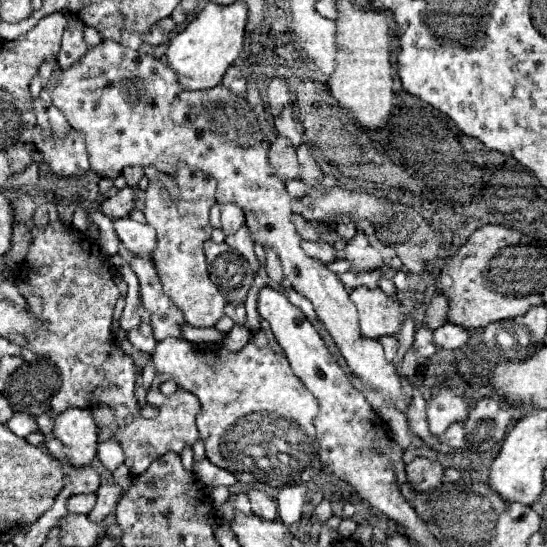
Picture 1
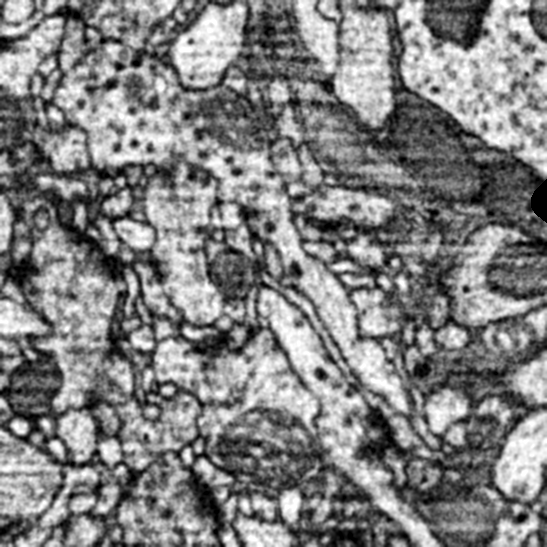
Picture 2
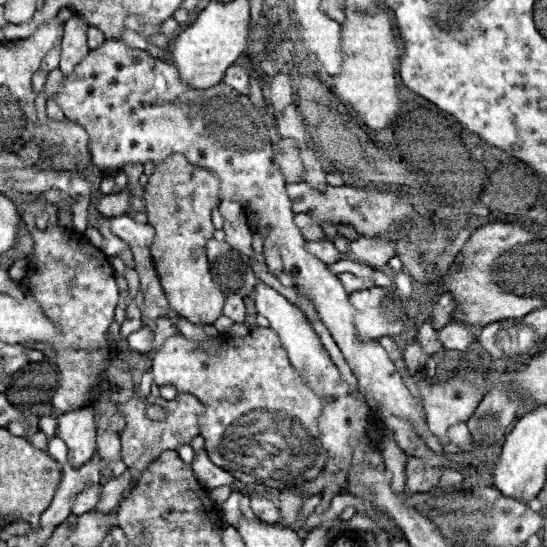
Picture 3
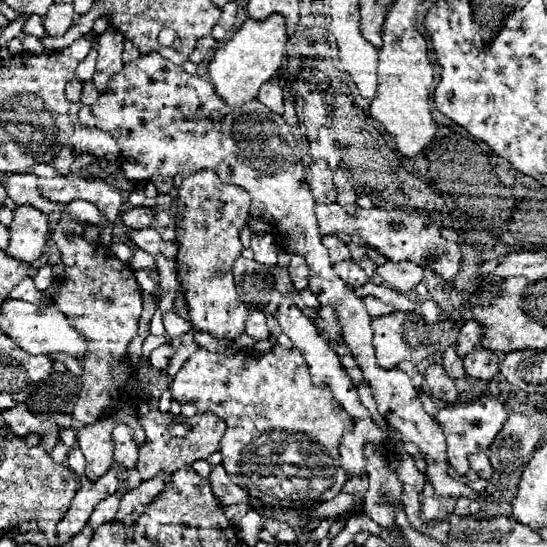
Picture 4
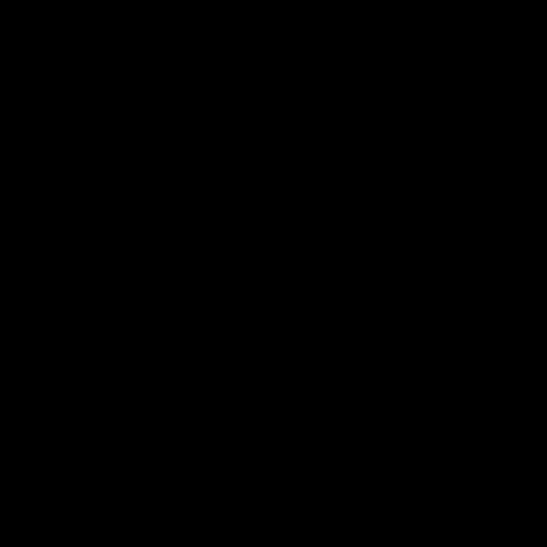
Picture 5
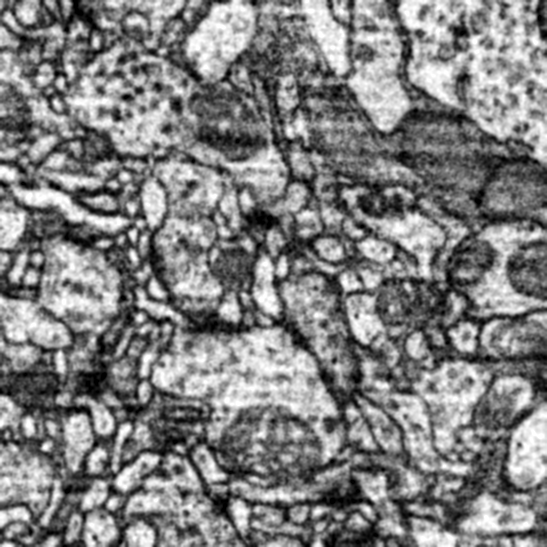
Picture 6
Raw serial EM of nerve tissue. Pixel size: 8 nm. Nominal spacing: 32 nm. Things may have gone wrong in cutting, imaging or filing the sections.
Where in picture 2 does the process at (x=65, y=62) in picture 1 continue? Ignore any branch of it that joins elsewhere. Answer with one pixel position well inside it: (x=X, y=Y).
(x=74, y=46)

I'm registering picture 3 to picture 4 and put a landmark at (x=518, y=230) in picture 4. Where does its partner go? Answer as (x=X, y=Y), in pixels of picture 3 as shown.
(x=491, y=201)

